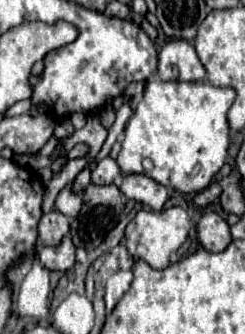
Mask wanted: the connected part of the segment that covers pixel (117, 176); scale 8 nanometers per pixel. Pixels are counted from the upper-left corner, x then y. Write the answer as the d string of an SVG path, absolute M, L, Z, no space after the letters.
M105 157L97 163L97 167L91 171L91 183L93 185L109 185L109 183L115 183L115 185L121 185L121 169L119 165L111 159L111 157Z

